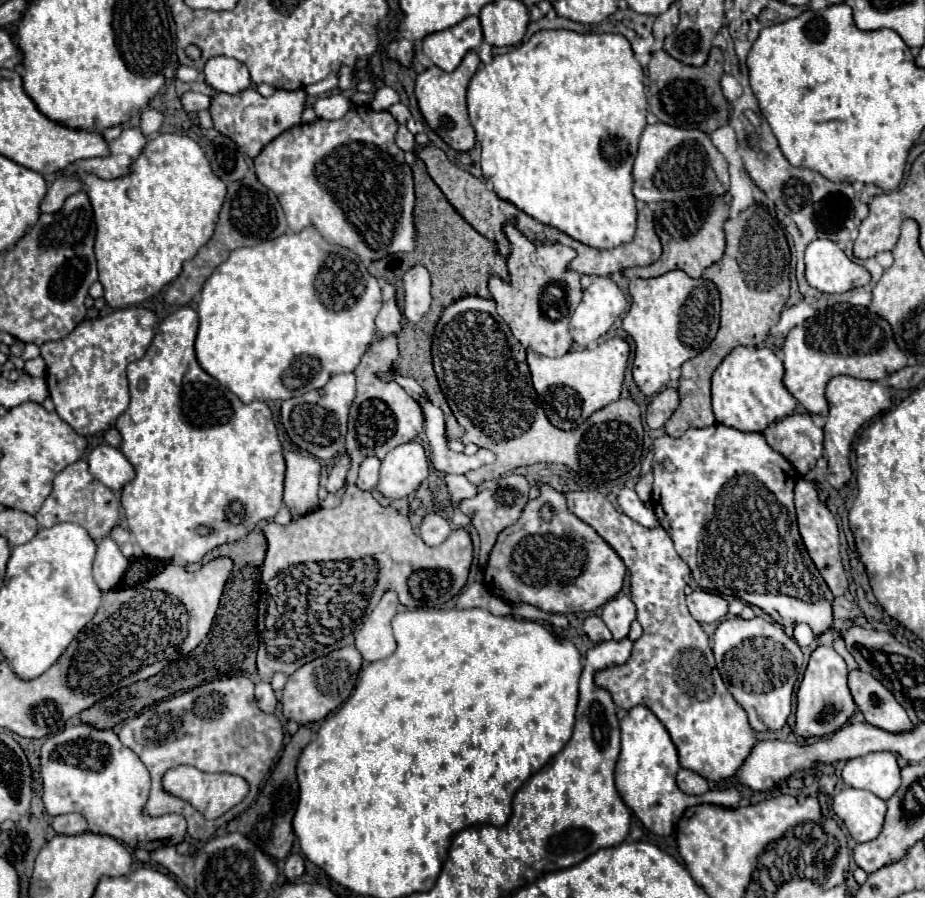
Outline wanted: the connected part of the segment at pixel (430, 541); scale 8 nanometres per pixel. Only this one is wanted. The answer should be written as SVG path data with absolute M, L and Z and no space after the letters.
M436 512L426 514L424 520L422 520L422 524L420 524L420 538L422 538L428 546L438 546L438 544L442 544L442 542L450 536L450 532L452 532L450 522L448 522L444 516L436 514Z

